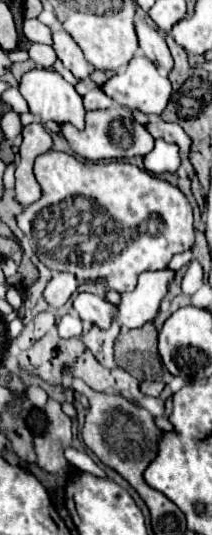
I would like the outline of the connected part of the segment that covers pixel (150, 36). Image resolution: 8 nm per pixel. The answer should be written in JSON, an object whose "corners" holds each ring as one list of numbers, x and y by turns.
{"corners":[[143,19,135,21,135,31,137,31,139,47,141,47,143,55,149,57,159,67,161,73,169,73,173,67,173,59,171,59,169,47,167,47,165,39,161,37,161,33,155,27,151,27,149,23,145,23]]}

